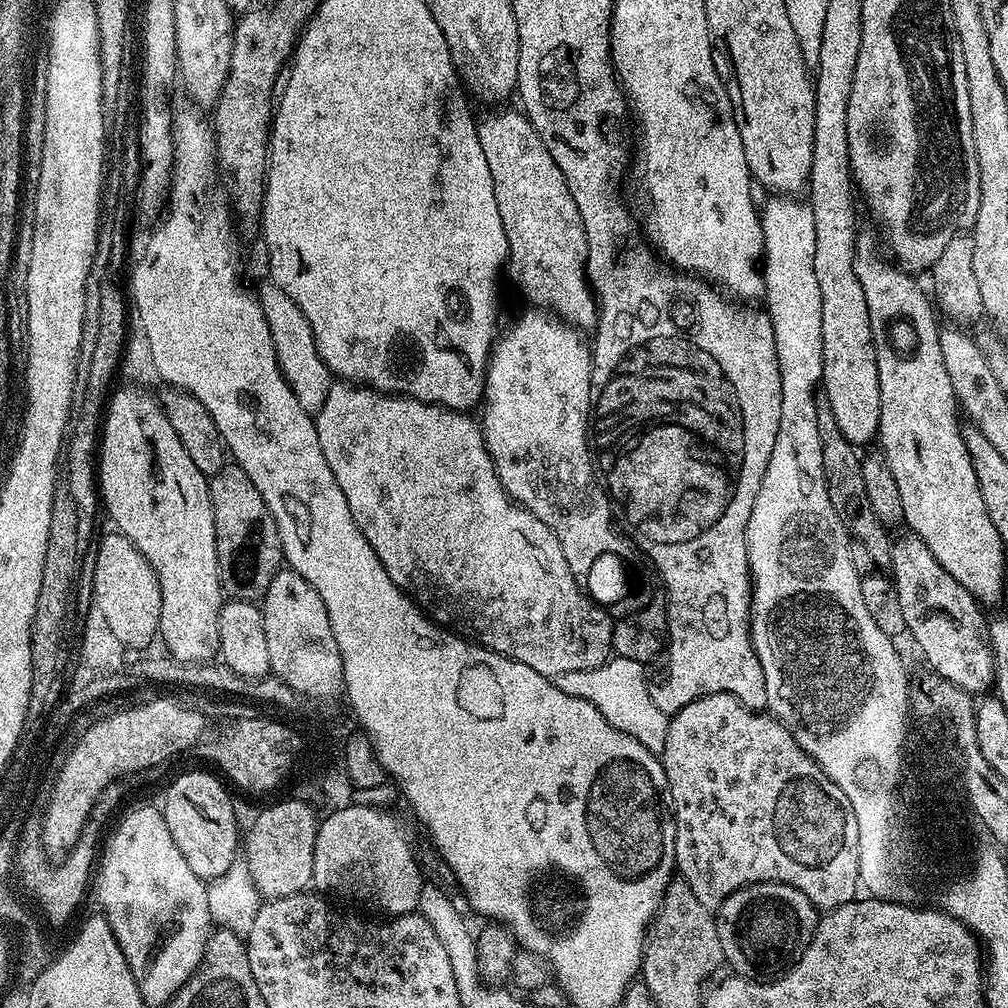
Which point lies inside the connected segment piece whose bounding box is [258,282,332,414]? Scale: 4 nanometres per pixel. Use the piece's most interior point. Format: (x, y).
(307, 375)

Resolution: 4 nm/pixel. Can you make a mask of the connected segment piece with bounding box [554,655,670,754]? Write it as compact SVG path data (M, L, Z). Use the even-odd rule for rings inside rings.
M613 655L594 670L570 670L570 674L555 677L554 682L566 694L590 702L600 711L602 718L610 722L610 726L630 734L630 738L636 738L646 746L646 750L663 753L670 716L658 710L658 706L654 706L654 698L650 698L645 665Z

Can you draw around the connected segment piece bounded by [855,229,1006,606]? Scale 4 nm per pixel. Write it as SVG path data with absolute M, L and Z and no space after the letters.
M861 229L856 235L855 273L866 296L872 340L875 342L875 358L878 362L878 444L890 470L894 470L898 494L902 498L903 523L908 524L907 531L922 538L930 554L938 558L942 570L946 570L946 574L958 581L981 605L996 604L1004 592L1006 545L1002 542L998 530L994 530L994 522L990 522L986 502L982 502L978 474L966 450L964 428L962 423L960 424L962 416L958 411L954 386L950 386L950 374L946 374L946 362L942 362L941 325L936 324L938 312L930 296L928 301L923 286L916 281L919 279L913 273L897 266L891 259L888 260L884 260L878 252L875 234L870 230Z

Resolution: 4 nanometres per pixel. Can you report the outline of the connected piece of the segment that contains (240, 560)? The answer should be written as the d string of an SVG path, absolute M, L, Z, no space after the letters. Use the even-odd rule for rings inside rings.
M235 462L225 463L224 466L214 473L208 482L210 490L210 502L214 510L214 530L216 531L216 553L218 554L218 570L220 571L220 586L224 589L225 597L234 600L250 600L253 602L263 601L266 590L270 586L270 582L274 578L274 574L280 571L285 563L284 547L282 546L282 538L278 534L278 526L274 522L274 514L270 514L270 510L266 506L266 502L262 498L262 494L258 490L258 486L254 486L254 482L250 482L250 478L246 475L246 470L242 470Z

